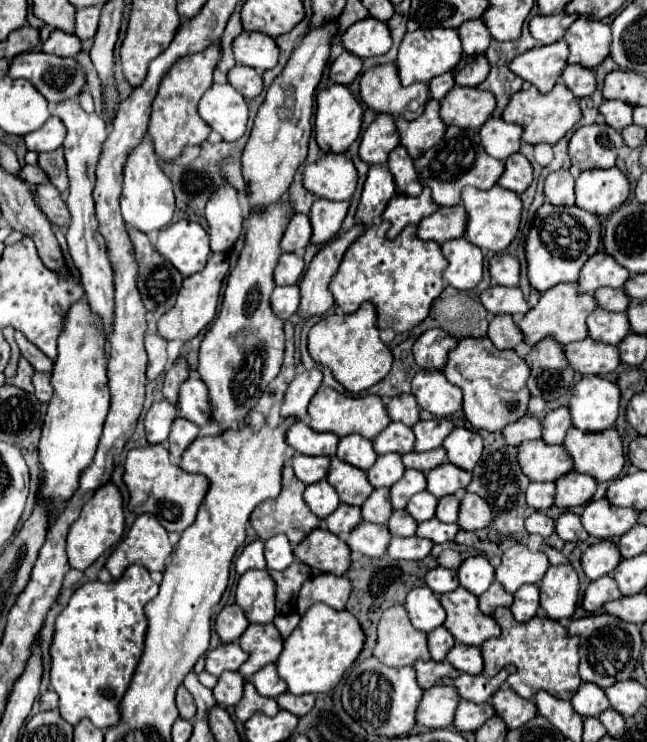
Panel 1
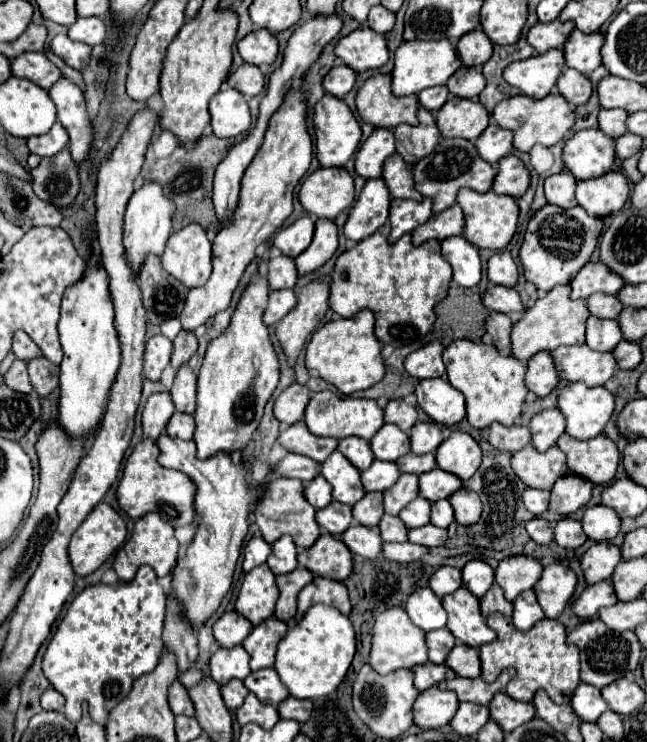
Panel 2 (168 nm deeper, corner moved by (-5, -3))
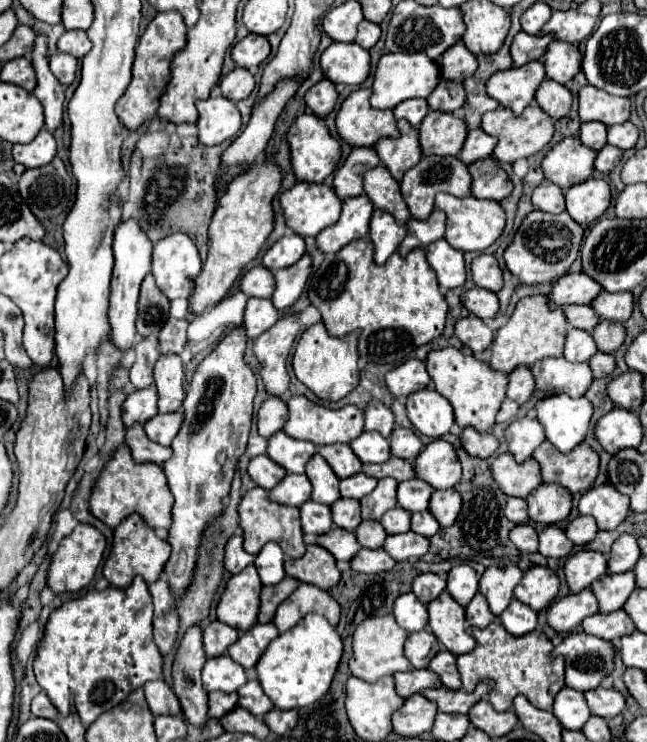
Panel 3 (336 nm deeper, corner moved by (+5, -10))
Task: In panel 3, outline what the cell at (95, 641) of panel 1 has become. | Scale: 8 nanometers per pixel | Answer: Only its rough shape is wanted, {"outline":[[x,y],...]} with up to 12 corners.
{"outline":[[148,584],[54,610],[34,676],[84,726],[160,680]]}

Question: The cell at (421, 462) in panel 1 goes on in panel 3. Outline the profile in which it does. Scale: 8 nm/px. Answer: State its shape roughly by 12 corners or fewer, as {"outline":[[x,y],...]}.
{"outline":[[402,458],[364,464],[362,472],[398,482],[416,478],[414,464]]}

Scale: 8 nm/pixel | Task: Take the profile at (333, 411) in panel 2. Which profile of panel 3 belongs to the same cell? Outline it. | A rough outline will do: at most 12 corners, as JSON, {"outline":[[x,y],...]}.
{"outline":[[290,396],[284,432],[316,446],[364,432],[356,406],[330,410]]}

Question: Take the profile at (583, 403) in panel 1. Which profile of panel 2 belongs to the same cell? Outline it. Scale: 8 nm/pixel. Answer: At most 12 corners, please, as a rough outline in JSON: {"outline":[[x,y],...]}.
{"outline":[[570,383],[558,391],[566,433],[592,439],[614,411],[604,387]]}

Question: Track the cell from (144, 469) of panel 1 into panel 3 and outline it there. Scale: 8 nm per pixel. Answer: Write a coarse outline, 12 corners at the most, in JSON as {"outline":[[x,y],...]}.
{"outline":[[122,444],[104,466],[90,512],[110,528],[138,512],[170,528],[170,490],[156,464]]}

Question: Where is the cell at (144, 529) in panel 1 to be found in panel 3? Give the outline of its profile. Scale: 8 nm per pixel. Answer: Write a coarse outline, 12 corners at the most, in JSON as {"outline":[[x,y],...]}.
{"outline":[[130,514],[116,530],[104,578],[156,582],[170,544]]}

